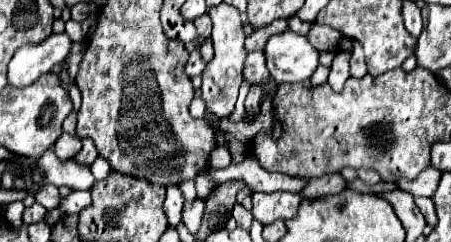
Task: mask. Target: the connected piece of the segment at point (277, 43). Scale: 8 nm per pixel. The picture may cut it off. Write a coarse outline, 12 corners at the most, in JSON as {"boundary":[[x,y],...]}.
{"boundary":[[291,31],[269,37],[265,65],[277,85],[307,81],[317,49]]}

